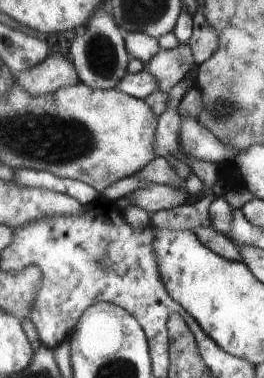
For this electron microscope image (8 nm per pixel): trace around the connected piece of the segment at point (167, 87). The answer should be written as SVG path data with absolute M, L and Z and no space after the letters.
M187 43L170 50L161 49L156 57L146 65L146 69L159 83L159 91L169 94L195 65L193 52Z

